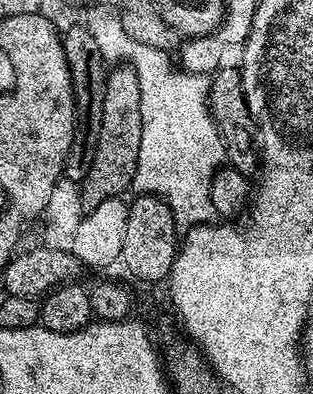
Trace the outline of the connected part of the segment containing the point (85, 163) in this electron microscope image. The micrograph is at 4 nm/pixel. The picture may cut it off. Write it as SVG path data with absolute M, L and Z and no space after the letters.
M81 24L74 25L62 33L64 59L68 59L68 71L72 75L72 91L74 92L74 134L72 147L68 151L68 159L64 170L65 180L81 183L88 175L88 167L92 167L92 155L96 151L96 139L100 139L100 115L104 111L104 91L108 63L100 55L100 47L96 47L96 39Z

